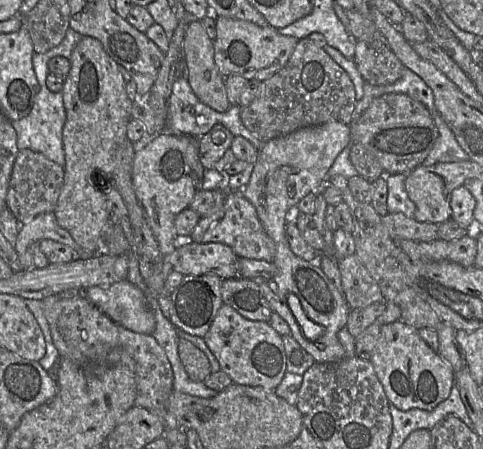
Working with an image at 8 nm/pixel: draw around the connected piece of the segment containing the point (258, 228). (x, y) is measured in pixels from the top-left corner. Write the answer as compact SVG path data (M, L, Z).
M243 190L230 192L223 205L224 216L204 234L201 243L220 243L228 246L238 258L272 262L276 253L274 241L267 235L256 209L243 195Z

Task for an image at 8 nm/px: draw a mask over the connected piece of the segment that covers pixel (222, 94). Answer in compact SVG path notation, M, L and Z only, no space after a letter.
M199 20L192 21L187 27L183 46L187 80L202 103L224 113L232 105L227 96L226 78L221 74L214 54L214 41Z

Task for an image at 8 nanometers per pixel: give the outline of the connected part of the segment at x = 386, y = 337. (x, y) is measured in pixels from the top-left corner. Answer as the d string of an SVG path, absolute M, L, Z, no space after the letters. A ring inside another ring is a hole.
M402 321L381 326L370 362L388 400L401 411L433 410L449 397L455 384L452 366L420 337L418 330Z

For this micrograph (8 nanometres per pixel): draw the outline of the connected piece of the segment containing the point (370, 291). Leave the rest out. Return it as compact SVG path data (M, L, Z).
M356 254L337 261L341 274L342 294L351 309L383 302L382 292Z

